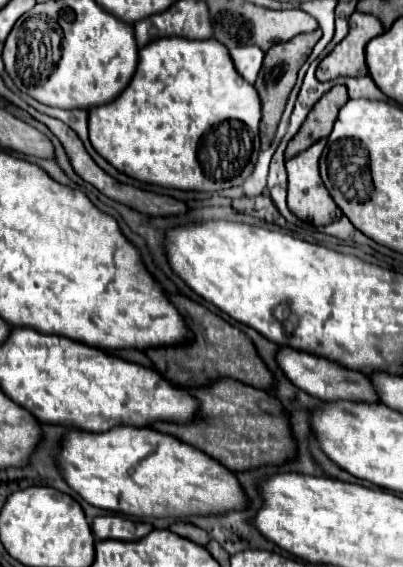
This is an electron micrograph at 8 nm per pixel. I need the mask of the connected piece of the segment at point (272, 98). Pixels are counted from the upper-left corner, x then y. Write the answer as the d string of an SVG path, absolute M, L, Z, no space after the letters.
M314 30L314 32L308 32L308 34L302 34L302 36L296 36L294 40L290 42L282 42L282 44L274 44L274 48L270 48L264 56L264 64L262 64L262 70L254 82L256 90L258 90L258 96L262 100L262 120L260 120L260 148L266 150L274 138L274 132L276 132L276 126L280 122L280 116L284 112L284 106L286 106L286 100L288 100L288 94L296 82L296 74L300 70L300 66L306 62L306 58L310 56L314 44L320 40L322 32L320 30Z

